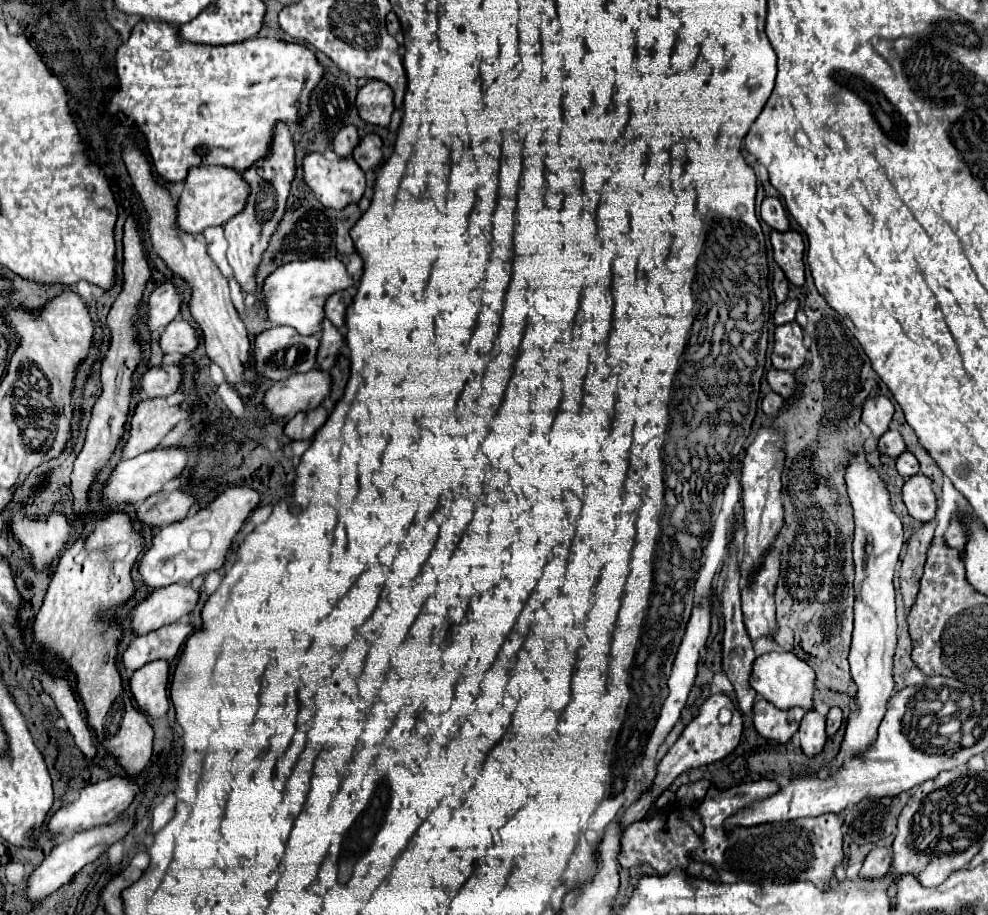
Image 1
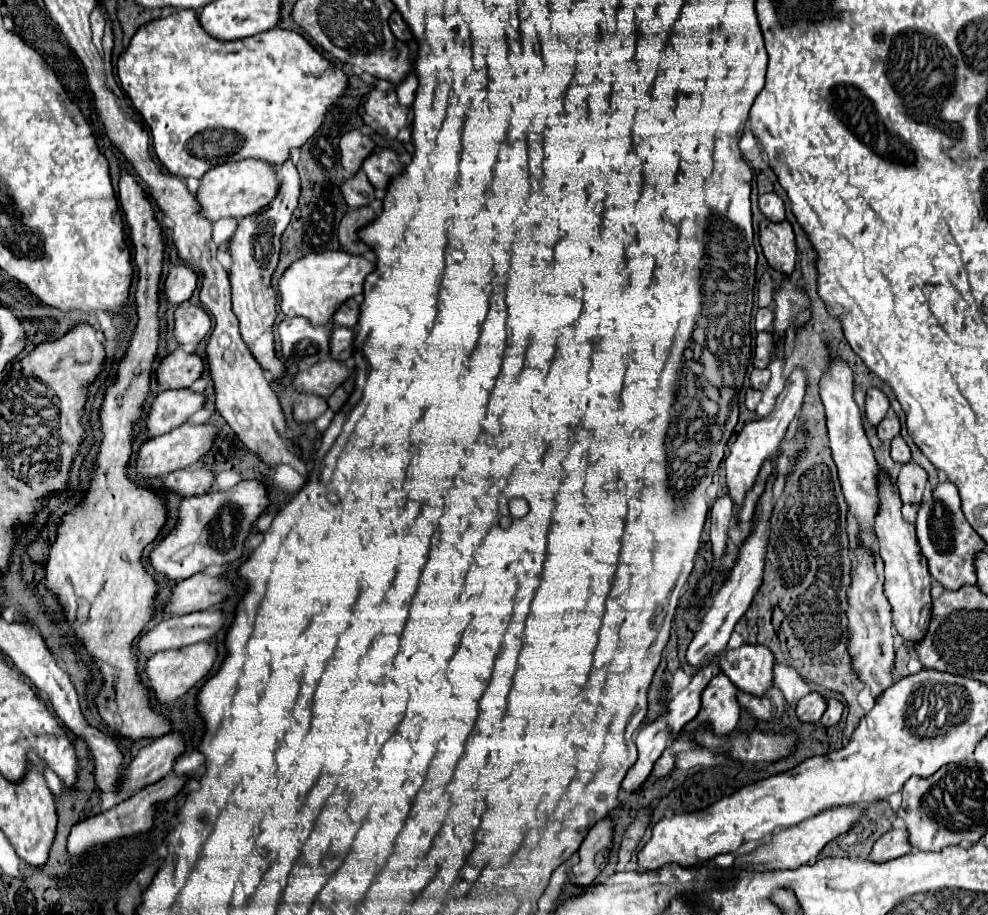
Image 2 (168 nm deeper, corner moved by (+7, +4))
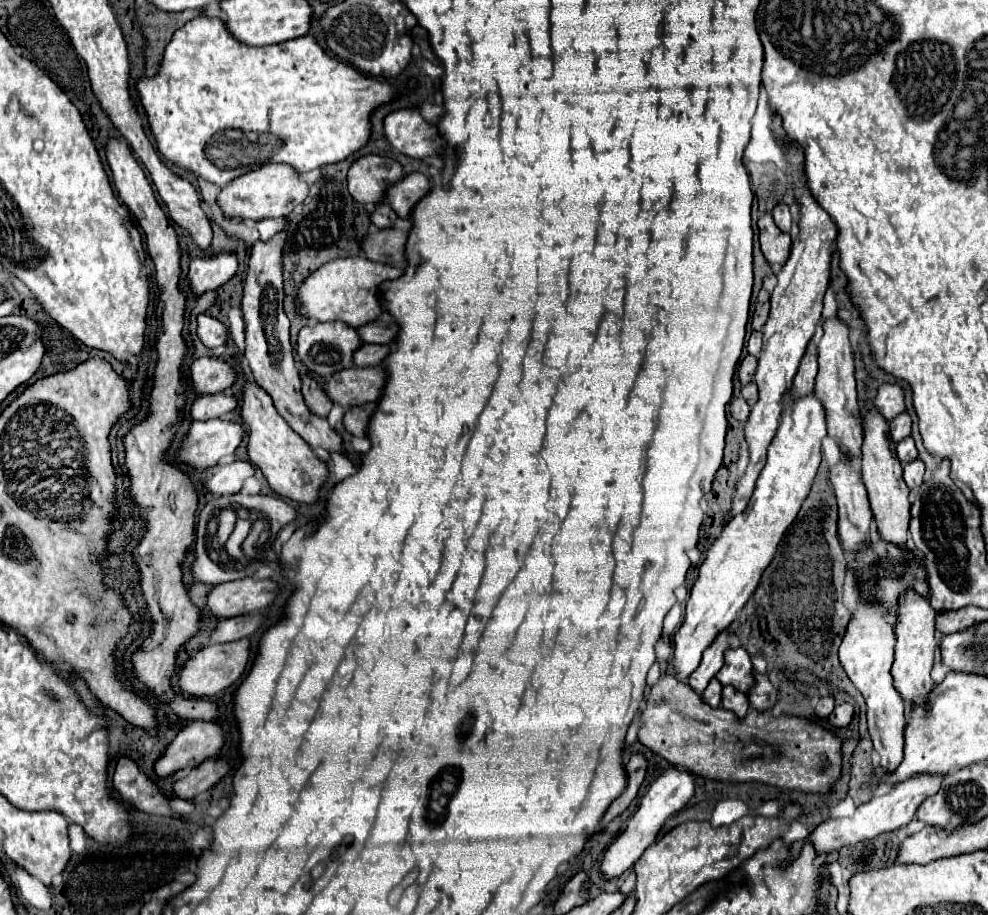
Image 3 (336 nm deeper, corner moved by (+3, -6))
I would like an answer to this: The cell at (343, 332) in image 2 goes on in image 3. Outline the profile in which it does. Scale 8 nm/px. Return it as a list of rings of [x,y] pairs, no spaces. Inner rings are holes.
[[[365,343],[357,353],[355,353],[355,365],[357,367],[371,367],[371,365],[381,365],[385,357],[393,351],[391,345],[369,345]]]

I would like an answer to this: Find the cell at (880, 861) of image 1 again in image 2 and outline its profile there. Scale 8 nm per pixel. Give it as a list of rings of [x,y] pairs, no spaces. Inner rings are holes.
[[[891,829],[881,839],[877,839],[877,843],[873,845],[873,849],[869,853],[869,861],[885,863],[885,861],[903,857],[909,851],[911,851],[911,847],[907,843],[907,831],[905,829]]]

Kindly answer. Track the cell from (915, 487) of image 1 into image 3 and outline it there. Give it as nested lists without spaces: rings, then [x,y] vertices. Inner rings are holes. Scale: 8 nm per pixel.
[[[915,459],[915,461],[907,463],[907,465],[903,467],[903,479],[905,479],[905,483],[907,483],[911,489],[913,489],[913,487],[919,487],[921,481],[923,481],[923,471],[925,471],[925,465],[923,465],[921,459]]]

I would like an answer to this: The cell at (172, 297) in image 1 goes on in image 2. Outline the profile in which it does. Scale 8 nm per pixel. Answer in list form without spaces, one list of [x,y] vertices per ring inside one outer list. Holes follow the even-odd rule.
[[[173,267],[165,279],[165,301],[167,305],[181,305],[191,297],[197,285],[197,273],[191,267]]]

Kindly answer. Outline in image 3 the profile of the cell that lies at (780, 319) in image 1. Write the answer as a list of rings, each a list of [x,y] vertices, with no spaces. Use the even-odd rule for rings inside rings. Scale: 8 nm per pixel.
[[[753,331],[751,333],[751,337],[749,337],[749,341],[747,341],[747,353],[749,355],[759,355],[759,351],[761,351],[761,339],[763,339],[763,333],[759,333],[759,331]]]

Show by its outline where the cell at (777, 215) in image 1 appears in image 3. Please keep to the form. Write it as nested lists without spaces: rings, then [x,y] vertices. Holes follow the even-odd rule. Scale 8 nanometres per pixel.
[[[779,203],[775,209],[773,209],[773,219],[775,219],[775,225],[781,229],[781,231],[789,231],[791,229],[791,213],[789,213],[789,205],[785,203]]]

